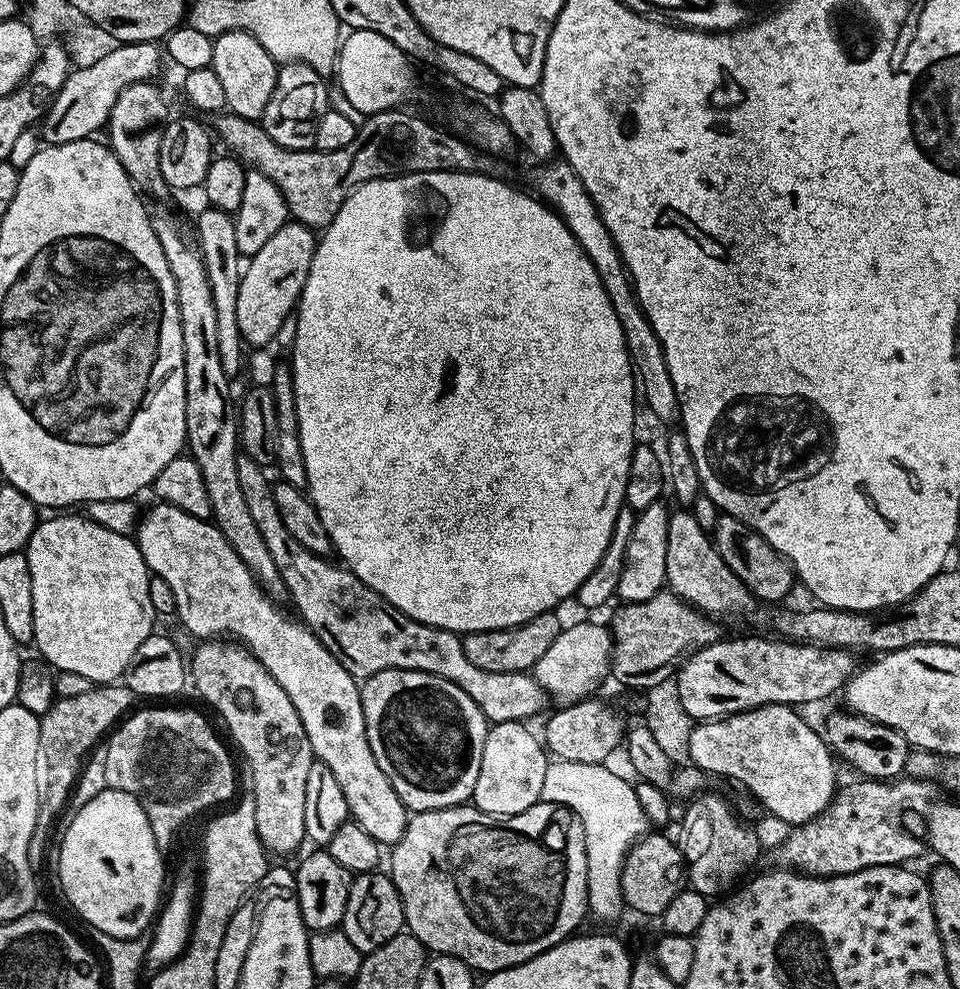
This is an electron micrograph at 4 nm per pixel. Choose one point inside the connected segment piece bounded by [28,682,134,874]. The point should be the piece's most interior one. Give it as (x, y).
(73, 727)

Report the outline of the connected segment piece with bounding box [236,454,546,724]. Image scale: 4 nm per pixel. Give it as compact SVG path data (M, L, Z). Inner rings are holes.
M243 454L237 455L236 461L238 462L238 483L242 489L242 495L246 502L246 507L250 509L250 515L254 517L254 523L258 525L258 530L262 530L262 538L266 538L266 546L270 550L270 558L274 558L274 566L278 566L278 574L282 574L284 579L284 587L287 595L290 597L296 596L296 608L297 613L304 612L303 619L306 621L309 630L320 639L322 646L326 646L326 650L336 653L338 662L342 662L342 666L352 676L355 676L357 681L363 682L368 679L369 676L378 674L382 670L418 670L419 672L429 672L435 676L441 676L446 678L450 682L454 682L462 690L466 690L466 694L470 694L470 698L474 698L474 702L478 706L478 710L482 710L482 714L492 724L501 724L502 722L514 722L515 720L521 722L531 721L531 716L536 716L544 708L544 700L546 701L546 694L542 690L540 683L536 681L535 675L528 672L507 672L506 674L494 674L490 670L478 670L478 666L474 666L474 662L470 662L470 658L466 658L466 650L464 649L463 639L455 632L447 632L441 628L435 628L429 624L423 624L418 622L414 618L410 618L406 614L402 614L402 610L395 608L390 602L386 602L386 598L382 598L375 592L370 586L366 586L362 581L357 578L353 572L348 571L347 567L341 566L339 563L331 564L331 559L316 556L310 550L306 550L306 546L302 546L302 542L298 542L294 538L294 534L290 534L290 530L286 530L286 526L282 526L282 518L278 515L278 506L274 506L274 494L272 493L272 484L266 473L265 465L254 462L250 457Z

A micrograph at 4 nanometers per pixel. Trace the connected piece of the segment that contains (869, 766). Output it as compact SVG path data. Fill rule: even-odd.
M839 710L828 716L828 721L822 727L822 735L828 742L829 748L841 761L844 760L852 768L857 768L861 777L870 780L891 781L904 772L908 761L910 745L908 739L898 730L884 726L878 722L859 716L856 712Z

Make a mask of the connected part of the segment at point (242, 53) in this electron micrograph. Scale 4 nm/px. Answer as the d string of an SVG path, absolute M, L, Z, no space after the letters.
M224 32L212 41L214 54L212 66L214 74L222 82L222 90L226 94L227 111L238 114L247 120L259 121L266 110L266 102L270 102L270 94L274 94L278 62L249 32Z

